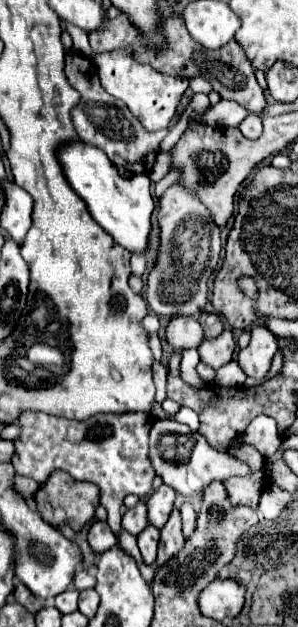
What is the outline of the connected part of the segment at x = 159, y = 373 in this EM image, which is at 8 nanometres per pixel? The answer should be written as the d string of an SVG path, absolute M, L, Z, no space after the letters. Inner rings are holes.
M155 360L153 362L153 382L157 388L157 396L155 396L157 402L165 400L165 378L167 378L167 368L163 366L163 362Z

